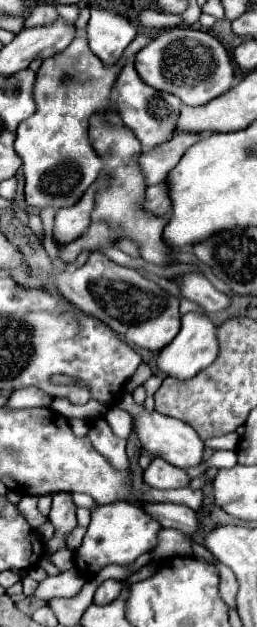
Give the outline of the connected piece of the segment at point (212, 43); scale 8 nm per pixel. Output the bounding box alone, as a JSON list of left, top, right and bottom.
[135,27,233,107]

